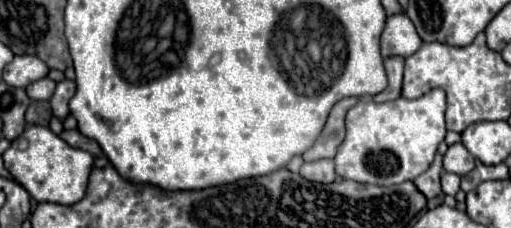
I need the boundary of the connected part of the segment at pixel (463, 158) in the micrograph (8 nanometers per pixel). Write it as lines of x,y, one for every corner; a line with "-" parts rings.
455,143
455,145
449,145
447,153
443,155
443,167
449,173
465,175
475,167
475,157
463,147
463,143

